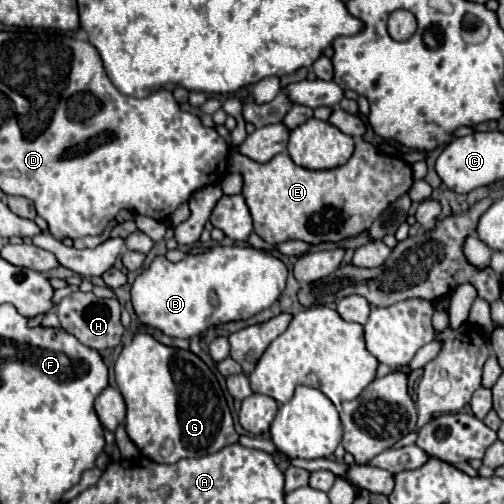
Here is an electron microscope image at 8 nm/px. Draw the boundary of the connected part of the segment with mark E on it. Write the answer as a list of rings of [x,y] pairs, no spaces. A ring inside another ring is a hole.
[[[358,139],[350,161],[326,171],[298,167],[288,153],[278,153],[266,163],[256,163],[240,153],[230,153],[228,167],[244,179],[242,195],[254,219],[254,231],[268,243],[302,239],[312,245],[340,243],[366,231],[372,221],[412,187],[412,169],[396,155],[384,155],[374,145]]]

